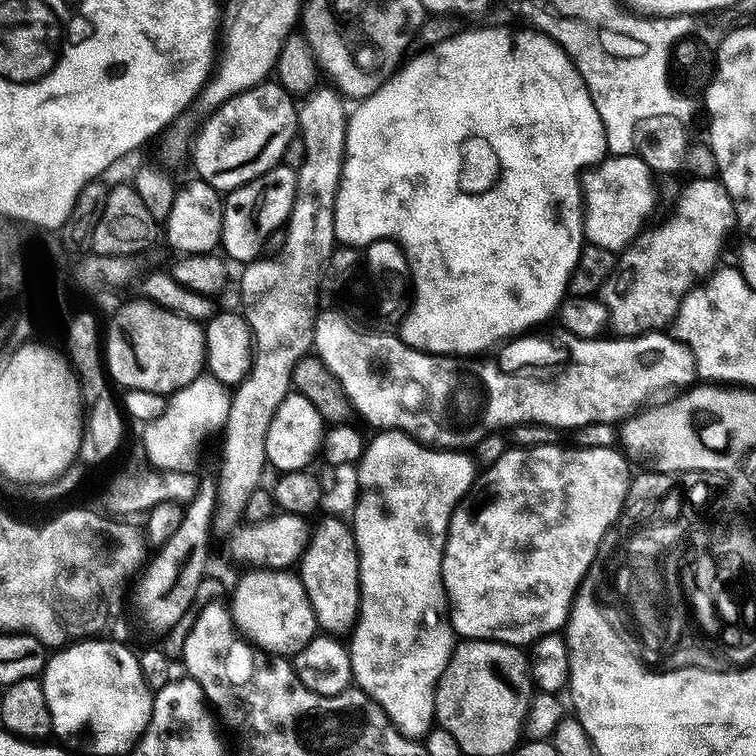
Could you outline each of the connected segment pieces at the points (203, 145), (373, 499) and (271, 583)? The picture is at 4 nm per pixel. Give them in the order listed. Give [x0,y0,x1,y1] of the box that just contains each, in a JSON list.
[[191,82,298,194],[350,430,478,741],[230,566,317,658]]

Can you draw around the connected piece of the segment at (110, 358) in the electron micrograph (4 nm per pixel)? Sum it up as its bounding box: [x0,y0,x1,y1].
[104,298,207,396]

